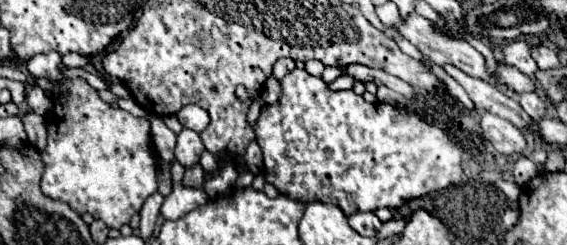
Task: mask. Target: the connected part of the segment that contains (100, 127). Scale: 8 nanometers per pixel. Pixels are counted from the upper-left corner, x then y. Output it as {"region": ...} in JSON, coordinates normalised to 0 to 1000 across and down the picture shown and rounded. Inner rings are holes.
{"region":[[[116,322],[116,355],[116,380],[95,404],[95,445],[81,486],[85,592],[74,616],[74,649],[81,665],[74,788],[92,812],[116,820],[134,869],[159,869],[166,894],[180,894],[190,927],[212,935],[229,902],[236,869],[247,861],[250,829],[268,788],[275,788],[279,657],[272,641],[265,502],[257,478],[236,478],[212,437],[194,437],[169,388],[169,363],[162,363],[155,339]]]}

